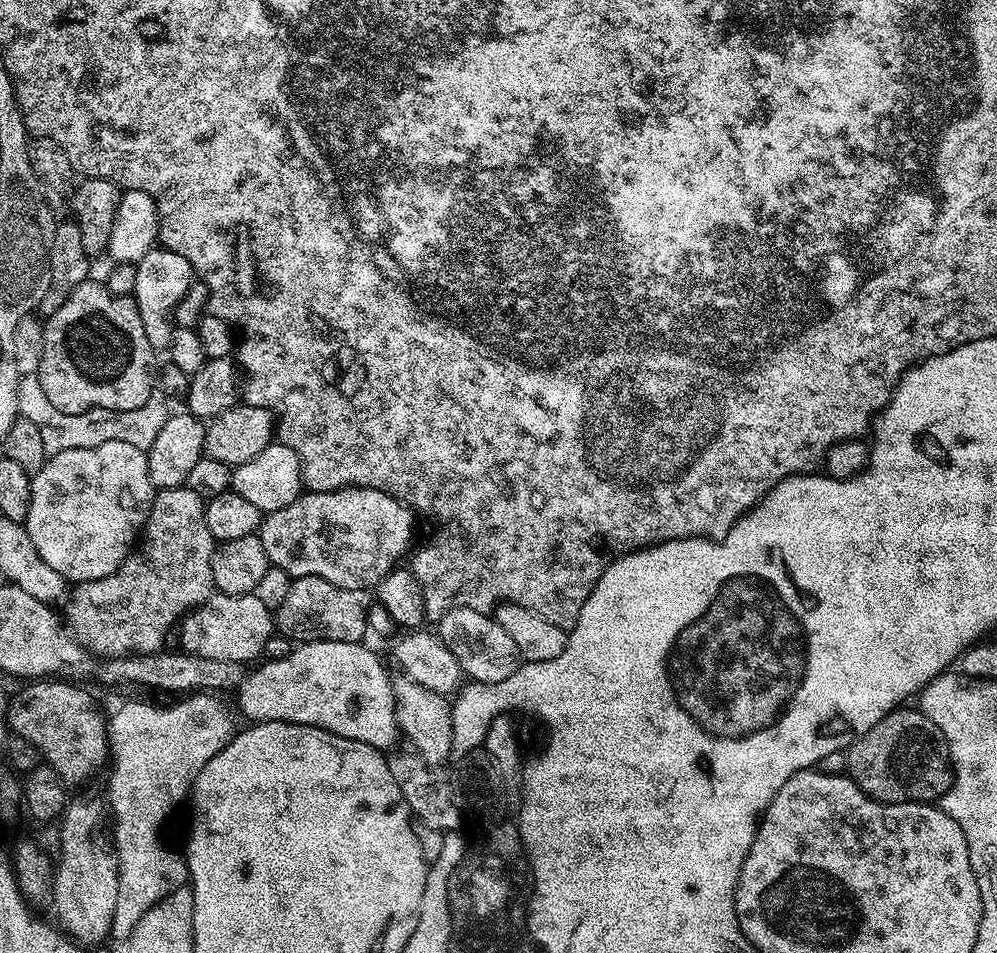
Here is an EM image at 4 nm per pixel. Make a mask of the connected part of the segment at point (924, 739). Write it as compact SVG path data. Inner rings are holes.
M900 706L883 716L866 734L857 736L846 749L848 755L847 775L867 796L881 804L915 804L917 802L936 802L945 796L952 785L952 757L948 754L948 744L942 730L925 712L912 706Z

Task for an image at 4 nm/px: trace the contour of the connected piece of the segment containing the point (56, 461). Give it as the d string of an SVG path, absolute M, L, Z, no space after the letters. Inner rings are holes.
M102 442L102 446L66 450L49 458L31 477L30 510L23 525L34 542L34 550L42 554L46 566L54 566L64 579L76 584L106 578L132 555L138 537L148 522L154 489L148 473L148 453L130 442Z

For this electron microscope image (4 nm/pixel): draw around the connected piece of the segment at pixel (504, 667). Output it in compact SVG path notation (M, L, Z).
M454 607L439 617L436 626L440 640L450 650L460 666L461 673L474 682L502 682L519 668L522 659L508 632L489 613L470 607Z

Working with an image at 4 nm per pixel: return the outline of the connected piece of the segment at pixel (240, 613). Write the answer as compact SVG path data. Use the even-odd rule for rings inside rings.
M216 592L205 602L192 609L179 621L179 647L185 652L206 658L222 658L230 662L247 665L261 655L266 642L274 634L274 616L254 594L228 596Z

